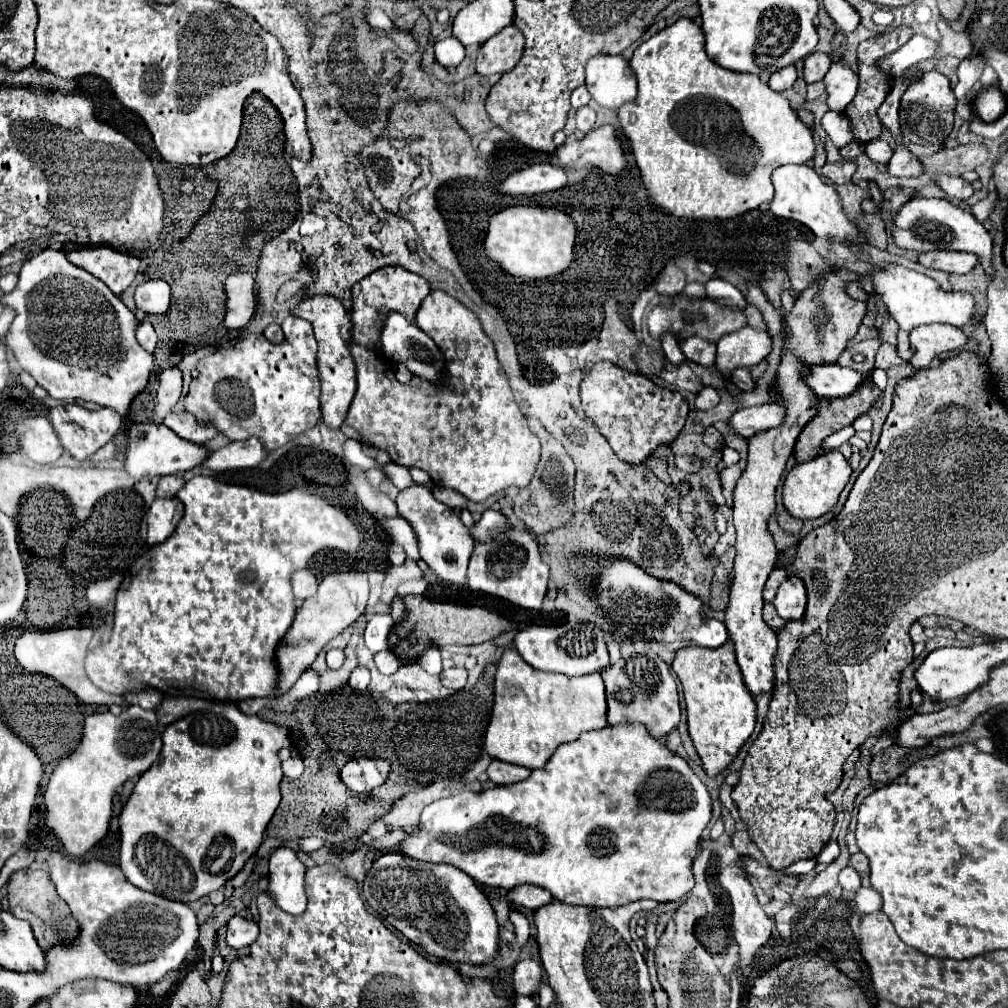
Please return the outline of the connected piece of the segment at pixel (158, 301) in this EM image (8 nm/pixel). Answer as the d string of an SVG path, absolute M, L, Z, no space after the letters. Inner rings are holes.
M144 281L136 287L136 307L148 315L162 315L170 307L170 285L166 281Z

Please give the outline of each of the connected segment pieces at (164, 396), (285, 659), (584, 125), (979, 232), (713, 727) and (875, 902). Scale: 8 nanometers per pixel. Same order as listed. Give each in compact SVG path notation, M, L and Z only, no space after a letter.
M172 367L172 369L166 369L160 373L158 377L160 381L160 387L156 391L156 407L154 407L154 413L156 417L164 419L168 415L168 411L176 405L176 401L180 399L180 391L182 391L182 373Z
M330 573L322 579L318 593L308 597L302 607L298 607L296 617L284 639L276 647L276 665L278 665L278 691L274 697L284 695L298 677L314 663L324 645L350 627L366 609L368 601L368 575L366 573Z
M582 107L576 111L576 127L584 135L594 129L594 123L596 123L596 113L590 107Z
M910 199L904 203L896 215L892 217L892 239L900 249L910 251L934 251L934 249L948 249L948 251L968 251L980 257L982 267L986 273L990 273L992 263L992 237L986 231L986 227L976 221L976 217L968 211L962 211L960 207L952 205L946 199Z
M728 641L718 649L704 649L698 645L680 649L674 657L672 669L684 689L688 731L694 747L704 763L706 773L710 777L716 777L738 757L756 723L756 701L748 693L748 689L744 689L742 673L736 663L734 643Z
M860 887L860 891L856 893L854 903L856 903L856 911L862 913L862 915L882 909L880 893L876 889L872 889L872 887Z

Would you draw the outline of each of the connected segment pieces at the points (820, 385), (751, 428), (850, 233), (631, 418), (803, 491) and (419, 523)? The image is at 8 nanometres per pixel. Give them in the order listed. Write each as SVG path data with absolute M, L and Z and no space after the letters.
M816 365L810 367L804 381L818 397L848 397L868 381L868 375L840 365Z
M764 403L758 407L736 411L728 421L728 429L738 437L748 439L758 431L778 427L782 419L784 419L784 407L780 403Z
M784 165L784 167L778 167L772 173L772 183L774 183L774 189L776 189L776 195L774 195L774 201L770 203L770 211L776 217L798 221L798 223L806 225L816 237L822 237L826 241L840 243L840 245L846 245L846 247L856 249L856 251L862 249L862 243L858 243L860 231L846 217L836 189L832 185L824 183L814 173L812 167L808 167L808 165Z
M598 361L580 385L582 407L608 439L614 453L626 463L646 461L660 445L672 445L688 417L688 401L670 389L662 389L640 373L620 369L610 361Z
M828 451L808 463L796 465L784 481L784 491L782 491L784 507L788 509L790 515L800 517L800 519L822 517L838 503L838 497L840 497L842 489L846 487L850 475L852 475L852 467L840 451Z
M422 485L402 489L398 499L396 499L396 505L398 505L400 517L404 517L412 525L412 529L414 529L414 533L418 537L420 557L428 563L428 567L442 581L454 583L454 585L464 585L466 583L468 559L472 555L474 541L470 537L468 527L460 521L460 517L448 505L434 499L434 495Z

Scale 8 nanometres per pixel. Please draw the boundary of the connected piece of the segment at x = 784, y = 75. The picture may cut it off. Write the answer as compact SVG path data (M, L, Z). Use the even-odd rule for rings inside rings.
M788 65L788 67L780 69L780 71L776 71L776 73L770 77L768 85L770 85L774 91L786 91L786 89L790 89L790 87L794 85L796 79L798 79L796 65Z

